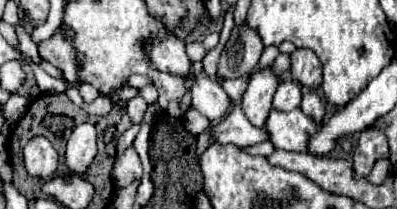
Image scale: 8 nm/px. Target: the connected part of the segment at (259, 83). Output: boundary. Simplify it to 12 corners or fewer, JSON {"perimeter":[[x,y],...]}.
{"perimeter":[[257,71],[243,95],[243,113],[263,127],[279,79]]}

